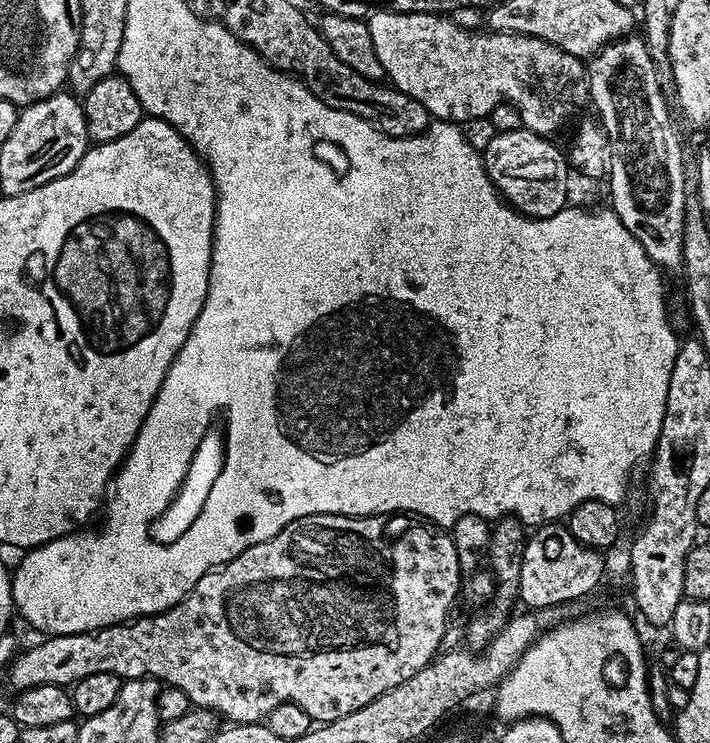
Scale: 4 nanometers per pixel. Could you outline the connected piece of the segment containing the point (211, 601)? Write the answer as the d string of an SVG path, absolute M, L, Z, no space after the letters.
M318 514L317 516L307 516L301 520L290 522L278 534L274 534L274 538L270 538L266 542L258 542L254 546L242 550L242 554L238 554L233 560L223 564L221 568L214 568L212 571L207 572L204 577L188 591L188 595L185 596L184 599L176 603L173 608L167 608L165 612L157 612L154 616L141 616L138 620L117 622L111 624L109 628L100 628L96 632L83 632L82 634L70 634L69 636L48 636L47 639L45 639L45 644L36 644L33 648L26 649L25 652L23 649L23 651L13 659L6 673L6 679L13 684L15 687L14 689L21 690L42 686L43 684L71 686L78 683L82 678L87 678L90 674L110 674L113 672L115 676L120 677L121 681L151 678L161 685L182 690L182 693L186 694L192 706L212 709L213 712L219 714L225 721L231 722L232 724L259 724L268 717L270 710L274 710L274 706L278 706L279 704L297 704L298 706L302 706L302 710L306 710L306 714L313 722L331 722L338 718L346 718L346 714L350 714L354 710L362 710L362 706L374 702L374 698L386 694L386 690L390 690L394 686L406 682L406 678L414 678L414 674L418 674L418 670L422 670L427 664L431 664L432 661L436 659L438 653L441 651L440 643L444 640L444 631L448 628L448 611L451 610L452 603L455 602L456 595L458 595L459 592L461 595L462 575L459 568L458 551L455 550L455 544L452 541L451 535L449 535L445 529L439 526L433 526L423 519L413 518L408 514L385 514L382 516L335 516L334 514Z

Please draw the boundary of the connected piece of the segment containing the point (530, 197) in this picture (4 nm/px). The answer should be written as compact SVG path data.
M521 126L518 130L509 132L496 132L493 140L485 148L482 148L484 158L484 168L488 171L488 177L492 180L492 185L496 191L524 216L532 216L536 220L550 218L558 214L569 203L568 200L568 172L570 164L566 159L565 153L559 152L551 143L547 136L540 136L536 132L530 132Z

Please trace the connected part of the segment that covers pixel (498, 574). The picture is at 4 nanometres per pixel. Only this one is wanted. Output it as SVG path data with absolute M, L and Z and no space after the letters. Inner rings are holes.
M505 516L495 521L491 529L491 544L486 553L486 560L490 565L493 580L496 581L496 592L491 596L490 603L483 609L484 616L476 616L468 624L464 632L464 640L469 649L479 650L488 647L492 640L501 632L508 623L517 607L520 595L520 575L522 574L522 558L526 543L526 528L514 516Z

